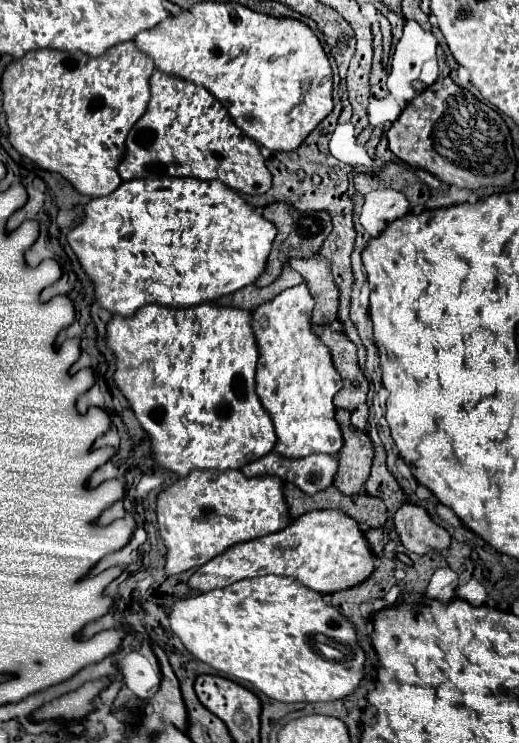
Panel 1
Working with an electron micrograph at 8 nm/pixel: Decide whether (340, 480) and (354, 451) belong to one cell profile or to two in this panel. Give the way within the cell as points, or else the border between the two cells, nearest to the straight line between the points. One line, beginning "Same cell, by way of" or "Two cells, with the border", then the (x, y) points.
Same cell, by way of (343, 463)

